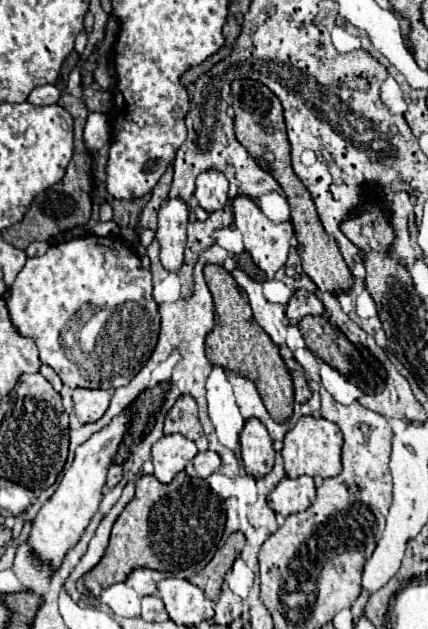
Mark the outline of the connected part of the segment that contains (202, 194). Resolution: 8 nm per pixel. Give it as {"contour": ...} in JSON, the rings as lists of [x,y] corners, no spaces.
{"contour":[[[206,170],[196,178],[194,198],[206,212],[220,210],[228,202],[228,180],[218,170]]]}

